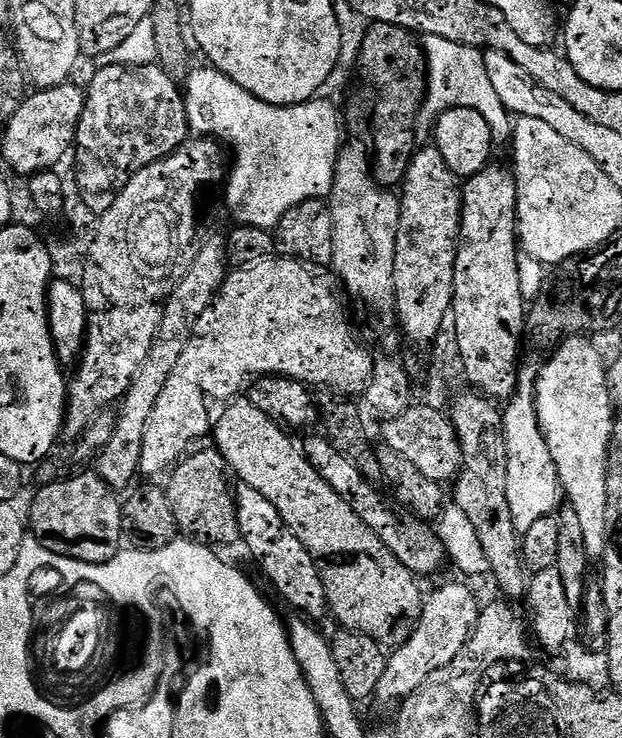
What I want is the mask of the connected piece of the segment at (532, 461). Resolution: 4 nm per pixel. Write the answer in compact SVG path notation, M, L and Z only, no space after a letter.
M521 367L516 382L516 393L507 401L504 413L504 437L508 447L508 485L510 514L516 531L523 534L538 522L538 518L552 516L557 511L558 481L556 467L550 458L550 450L544 441L540 423L536 417L537 369Z

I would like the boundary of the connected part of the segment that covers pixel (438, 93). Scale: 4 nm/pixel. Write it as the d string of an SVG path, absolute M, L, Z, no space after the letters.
M438 35L423 37L421 44L424 56L427 58L428 84L424 95L423 106L420 107L418 122L416 123L416 139L424 142L431 137L437 117L448 108L462 108L476 110L486 120L492 132L492 143L495 147L507 145L512 138L514 127L511 113L505 110L502 98L495 93L491 85L490 74L486 71L483 53L465 44L449 42Z

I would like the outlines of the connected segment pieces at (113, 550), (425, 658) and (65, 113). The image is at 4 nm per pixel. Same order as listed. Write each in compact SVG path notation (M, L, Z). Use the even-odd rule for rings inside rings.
M84 471L88 472L37 487L36 497L26 511L26 524L34 539L46 550L83 564L105 564L122 551L125 539L122 500L95 471Z
M444 584L437 592L427 593L420 621L416 623L412 636L395 649L397 652L393 656L391 653L387 657L388 665L378 681L375 703L384 708L391 704L399 705L407 696L414 694L414 690L434 674L434 670L442 670L442 666L454 662L476 629L481 607L481 601L476 601L475 594L464 584Z
M76 82L60 84L56 88L41 88L25 95L23 102L14 110L14 114L8 119L6 134L2 137L4 144L4 160L23 178L37 176L39 172L51 172L64 160L64 155L73 151L76 142L76 131L80 115L84 109L85 89L76 85Z

